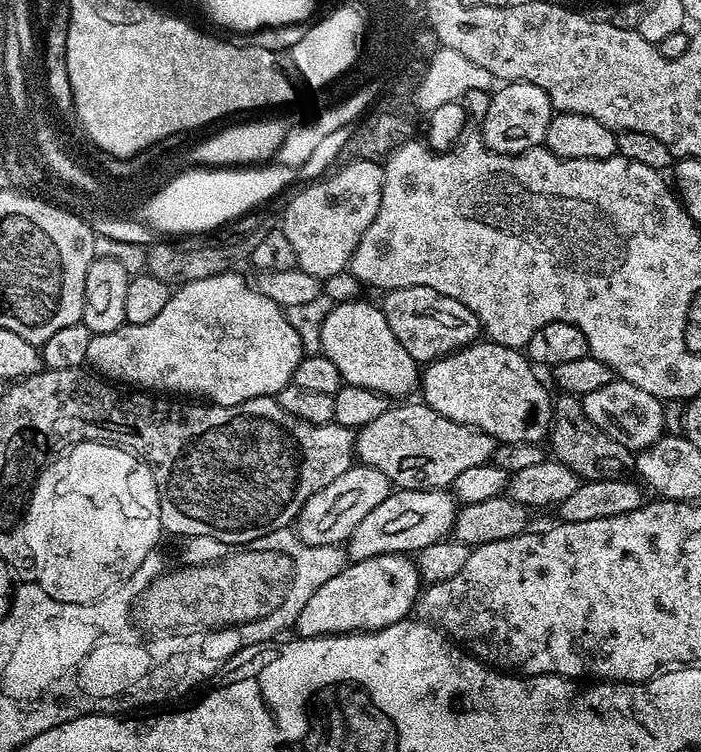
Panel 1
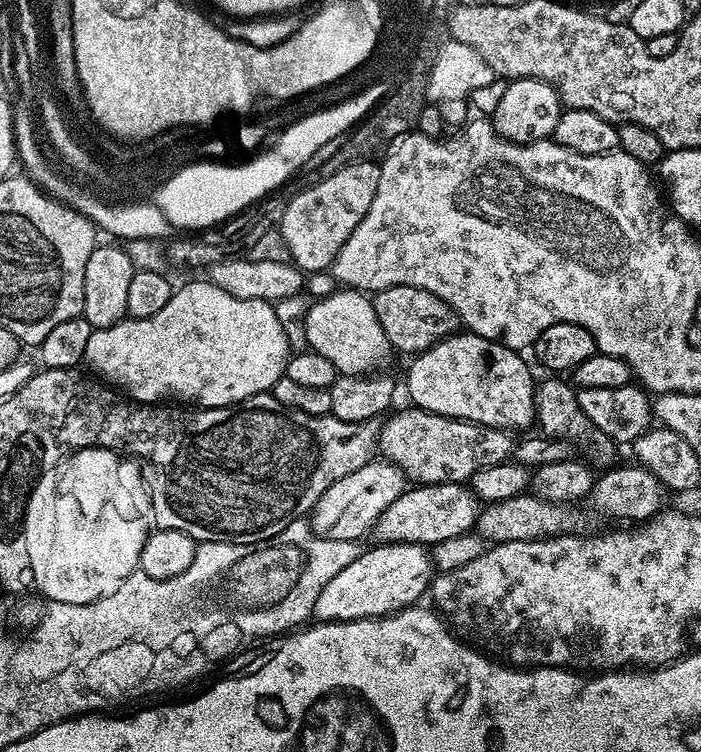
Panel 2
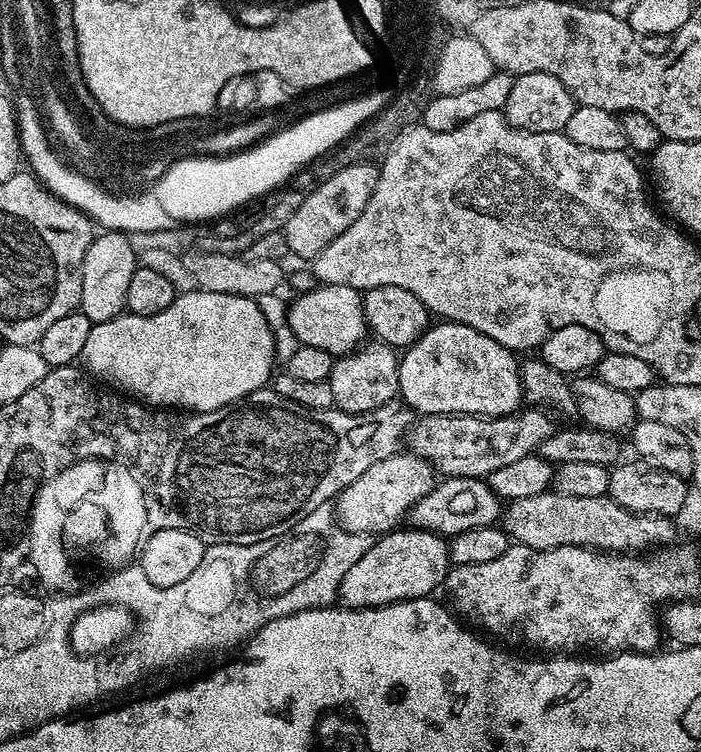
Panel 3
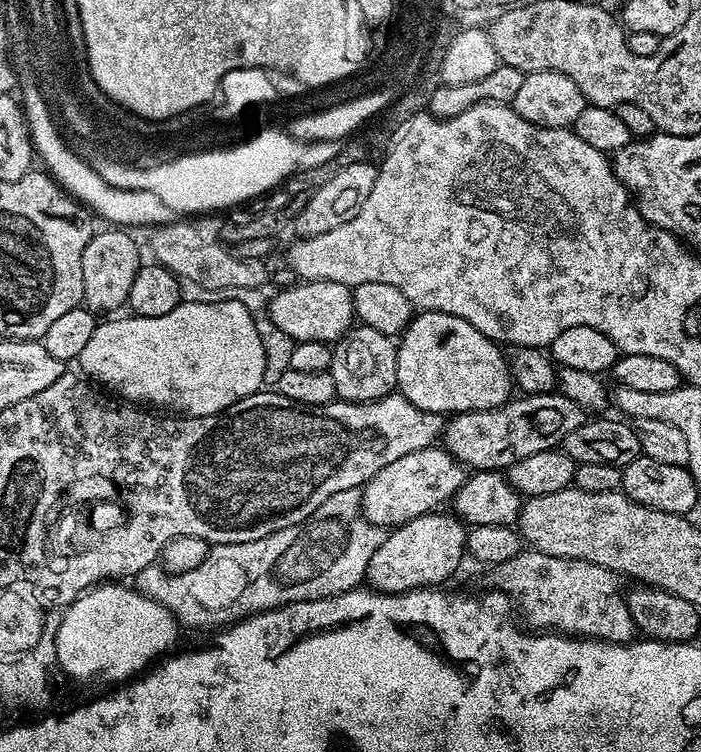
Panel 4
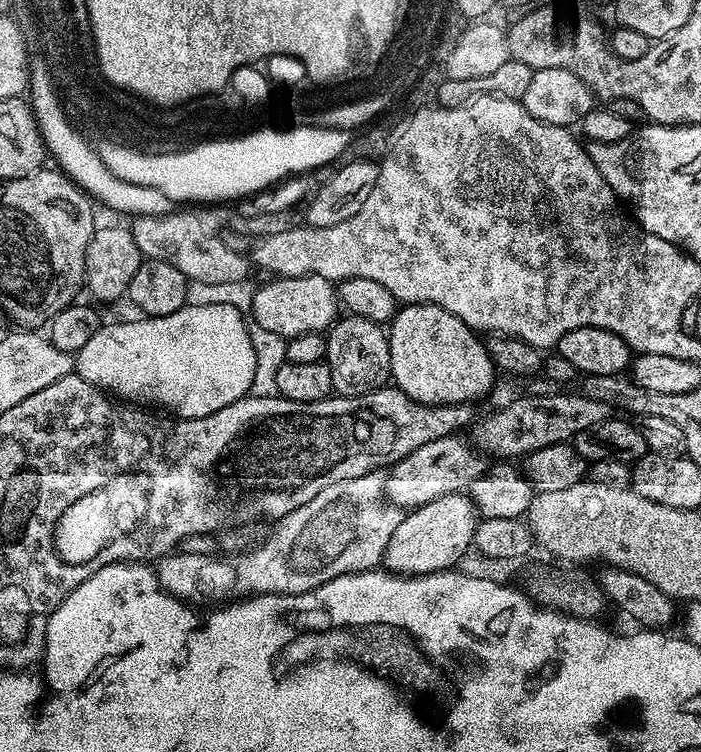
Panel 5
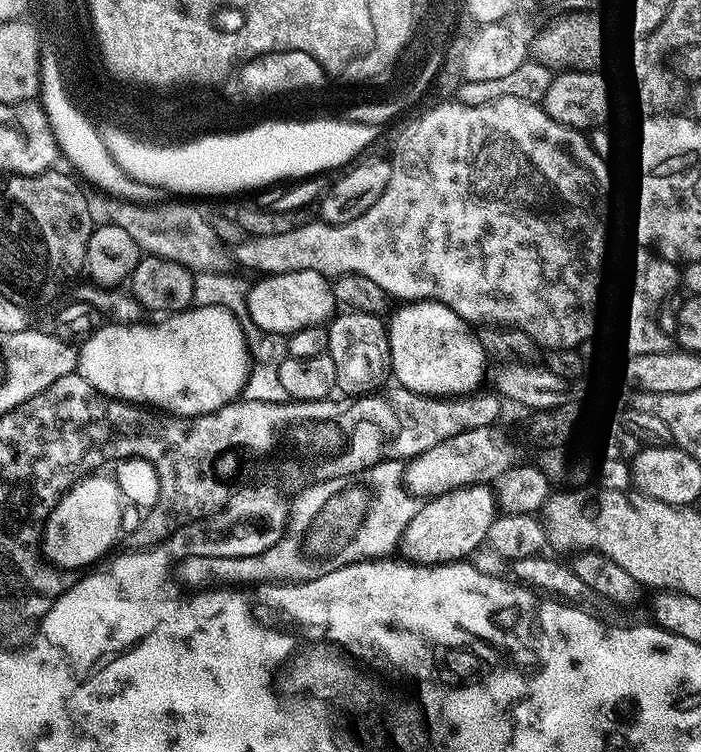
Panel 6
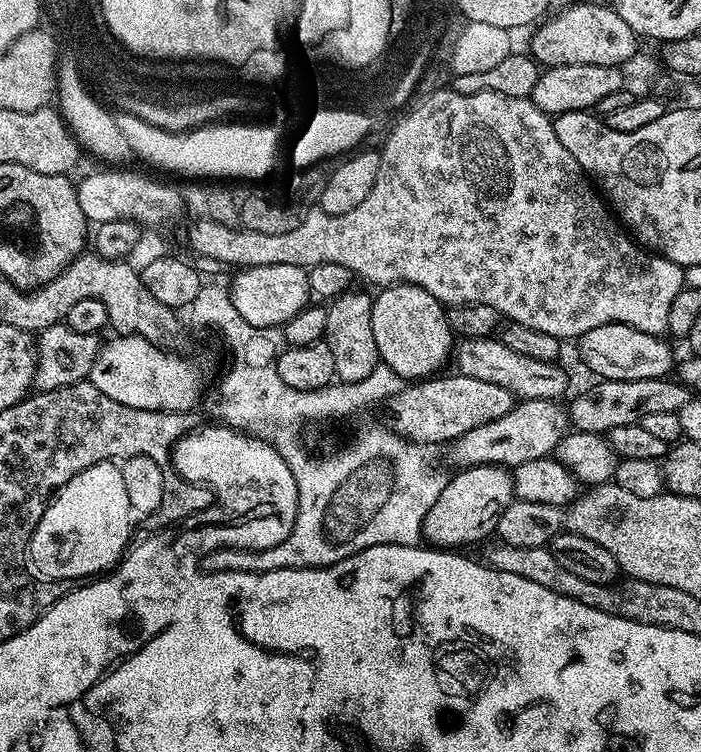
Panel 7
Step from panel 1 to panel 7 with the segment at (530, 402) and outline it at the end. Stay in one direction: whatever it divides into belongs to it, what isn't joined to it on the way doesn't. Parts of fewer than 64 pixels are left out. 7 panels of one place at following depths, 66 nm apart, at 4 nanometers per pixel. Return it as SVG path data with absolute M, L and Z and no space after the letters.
M389 284L379 289L372 301L372 321L374 322L374 342L380 351L383 367L394 370L397 376L408 382L431 377L439 373L444 363L453 355L454 333L448 325L445 305L434 294L422 290L417 284Z

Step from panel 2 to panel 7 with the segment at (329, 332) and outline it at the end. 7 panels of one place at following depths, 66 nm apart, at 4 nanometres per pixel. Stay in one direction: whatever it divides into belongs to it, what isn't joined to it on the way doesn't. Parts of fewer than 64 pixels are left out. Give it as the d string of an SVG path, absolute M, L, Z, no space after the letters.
M250 266L241 268L230 281L230 295L234 310L250 326L280 328L294 318L298 310L307 308L313 299L308 281L308 269L302 266Z

